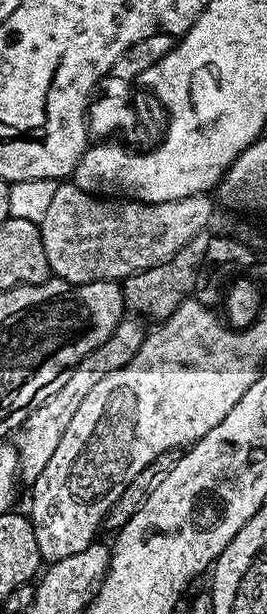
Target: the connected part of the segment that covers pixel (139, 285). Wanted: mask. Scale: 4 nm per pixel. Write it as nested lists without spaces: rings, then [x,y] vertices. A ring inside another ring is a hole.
[[[207,231],[197,233],[193,241],[189,241],[181,250],[173,253],[173,257],[169,257],[166,263],[158,263],[122,280],[124,308],[139,317],[148,315],[149,318],[155,319],[154,321],[168,319],[194,292],[199,266],[210,240],[211,235]]]

